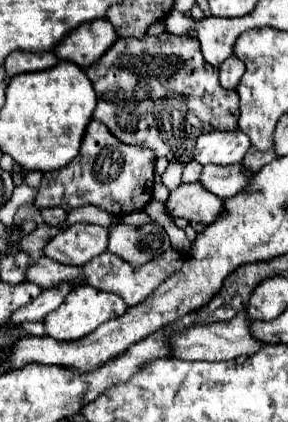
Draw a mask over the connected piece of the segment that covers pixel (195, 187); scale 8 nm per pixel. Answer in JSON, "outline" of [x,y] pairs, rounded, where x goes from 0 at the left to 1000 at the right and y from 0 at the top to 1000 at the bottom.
{"outline":[[[694,434],[625,438],[590,457],[576,476],[583,505],[597,514],[632,514],[660,528],[729,533],[778,505],[778,476],[708,448]]]}

